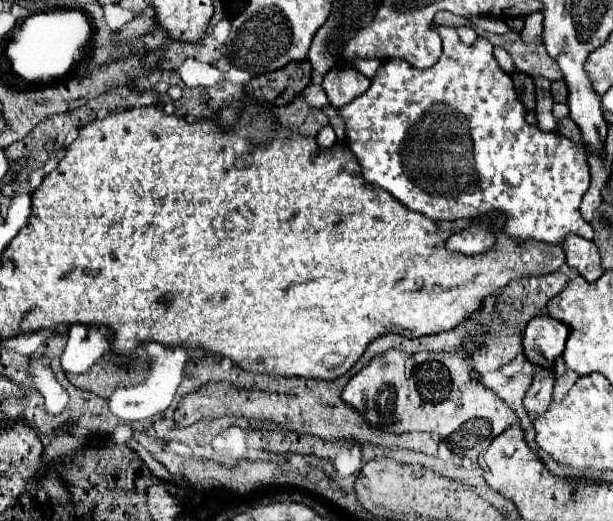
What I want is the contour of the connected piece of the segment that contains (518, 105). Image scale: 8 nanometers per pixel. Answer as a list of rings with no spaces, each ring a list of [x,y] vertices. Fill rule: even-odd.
[[[438,26],[438,36],[442,38],[444,50],[440,60],[428,68],[428,70],[416,70],[412,68],[408,62],[404,60],[386,60],[382,62],[382,66],[376,70],[376,76],[372,78],[372,86],[368,88],[368,92],[364,92],[362,96],[358,96],[356,100],[352,100],[350,104],[346,104],[344,108],[338,110],[338,116],[344,120],[344,132],[346,132],[346,144],[348,148],[354,152],[354,156],[358,158],[360,166],[362,166],[362,174],[364,178],[374,184],[380,186],[384,190],[388,190],[394,198],[398,198],[404,206],[408,206],[414,212],[420,212],[432,220],[458,220],[458,218],[480,218],[486,214],[504,214],[504,232],[518,240],[540,240],[540,242],[548,242],[548,244],[562,244],[564,236],[568,232],[574,232],[582,238],[592,240],[592,226],[582,218],[580,214],[580,202],[582,196],[586,194],[588,186],[590,186],[590,164],[588,164],[588,152],[582,144],[572,142],[556,132],[544,132],[536,126],[530,126],[524,116],[526,116],[526,108],[524,104],[518,100],[516,92],[514,92],[514,84],[510,74],[506,74],[494,54],[492,54],[492,44],[486,38],[478,38],[472,46],[466,46],[454,28],[448,26]]]

